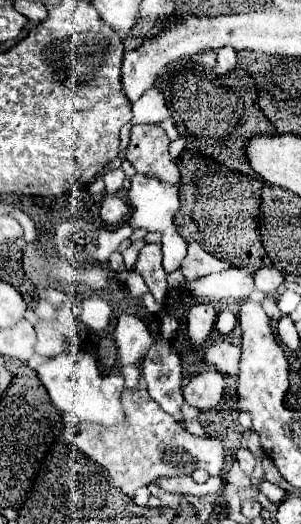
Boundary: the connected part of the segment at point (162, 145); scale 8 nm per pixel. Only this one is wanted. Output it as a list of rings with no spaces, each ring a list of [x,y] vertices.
[[[133,126],[127,160],[139,174],[151,174],[159,182],[181,188],[181,172],[169,156],[169,140],[157,126]]]

